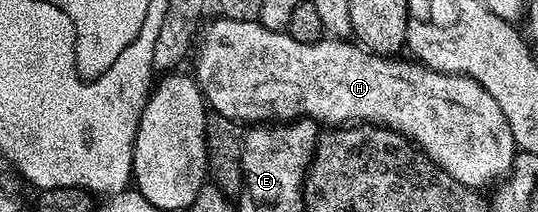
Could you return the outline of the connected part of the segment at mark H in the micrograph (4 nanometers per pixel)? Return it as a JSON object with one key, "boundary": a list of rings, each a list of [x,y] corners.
{"boundary":[[[217,18],[209,24],[209,22],[201,25],[200,31],[196,37],[196,43],[192,49],[192,61],[194,60],[194,69],[192,75],[198,82],[199,88],[202,90],[203,96],[206,98],[207,105],[217,115],[228,118],[229,120],[237,120],[246,126],[254,126],[259,122],[289,122],[299,118],[308,120],[317,120],[322,126],[354,126],[361,122],[366,126],[377,126],[380,128],[392,129],[393,132],[400,133],[403,137],[410,140],[435,165],[444,169],[452,178],[455,178],[462,185],[480,190],[484,186],[505,179],[506,176],[513,171],[514,160],[518,155],[518,147],[514,137],[512,137],[511,126],[504,117],[504,112],[500,108],[500,104],[496,102],[492,94],[488,90],[484,90],[482,86],[470,76],[452,75],[447,72],[433,71],[426,67],[425,64],[417,62],[409,62],[405,64],[401,58],[387,58],[385,56],[374,55],[373,52],[367,51],[366,48],[359,46],[357,43],[347,42],[342,38],[323,38],[315,44],[305,44],[298,42],[292,38],[287,31],[277,32],[276,30],[268,30],[263,24],[257,20],[227,20],[225,18]]]}

